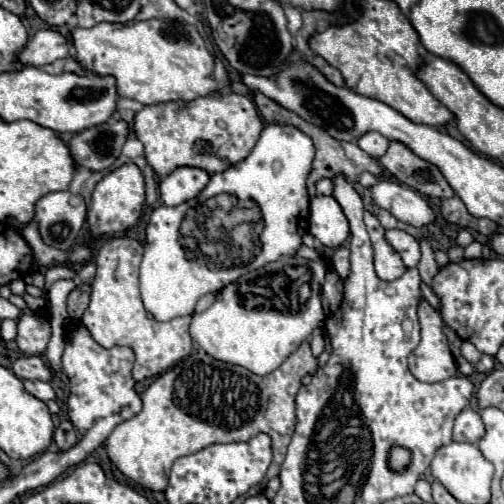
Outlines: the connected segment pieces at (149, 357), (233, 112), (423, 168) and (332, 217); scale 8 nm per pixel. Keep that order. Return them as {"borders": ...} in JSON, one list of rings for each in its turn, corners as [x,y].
{"borders":[[[[113,238],[105,242],[95,258],[97,274],[91,286],[91,302],[81,318],[81,324],[89,330],[91,338],[103,346],[127,346],[135,352],[135,364],[131,376],[135,382],[155,378],[181,362],[191,352],[189,322],[191,316],[173,318],[169,322],[157,322],[145,308],[139,296],[139,264],[143,246],[133,238]]],[[[209,94],[195,102],[163,102],[145,106],[135,114],[135,136],[145,146],[145,160],[157,176],[165,178],[179,166],[195,166],[209,174],[223,172],[247,158],[259,140],[263,122],[255,104],[241,94]]],[[[389,142],[387,152],[379,158],[379,164],[391,172],[401,184],[417,190],[419,194],[431,198],[451,198],[453,188],[447,184],[445,176],[431,162],[415,156],[403,142]]],[[[315,196],[309,206],[309,232],[323,246],[339,248],[349,238],[349,222],[333,196]]]]}

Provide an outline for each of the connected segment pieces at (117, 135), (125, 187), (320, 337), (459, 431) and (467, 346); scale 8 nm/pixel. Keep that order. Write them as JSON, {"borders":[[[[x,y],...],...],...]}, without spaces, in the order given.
{"borders":[[[[103,122],[83,132],[73,134],[67,142],[75,168],[87,168],[99,172],[109,168],[121,154],[121,146],[127,140],[127,122]]],[[[125,164],[113,172],[109,172],[101,182],[97,182],[93,200],[87,212],[87,224],[91,240],[101,240],[103,236],[113,236],[115,232],[123,232],[135,226],[141,218],[145,202],[145,184],[143,174],[135,164]]],[[[315,328],[315,332],[311,334],[311,350],[315,356],[319,356],[325,350],[325,332],[323,328]]],[[[465,408],[457,418],[453,426],[453,440],[455,442],[477,442],[485,434],[481,416],[473,408]]],[[[463,342],[461,344],[461,356],[467,358],[471,364],[477,364],[477,360],[481,358],[481,352],[471,342]]]]}

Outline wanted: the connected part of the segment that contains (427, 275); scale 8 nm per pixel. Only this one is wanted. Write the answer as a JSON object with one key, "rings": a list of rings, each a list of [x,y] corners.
{"rings":[[[425,238],[419,240],[419,246],[421,246],[423,256],[421,256],[419,264],[417,264],[417,270],[419,270],[419,274],[421,274],[421,280],[423,280],[427,286],[431,286],[431,280],[435,278],[435,272],[439,272],[439,266],[437,266],[437,262],[435,262],[431,244],[429,244]]]}

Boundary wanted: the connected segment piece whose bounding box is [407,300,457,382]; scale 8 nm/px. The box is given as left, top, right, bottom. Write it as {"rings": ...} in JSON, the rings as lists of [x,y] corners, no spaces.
{"rings":[[[421,300],[417,314],[421,322],[421,342],[407,358],[409,372],[421,382],[439,382],[455,376],[457,366],[449,348],[449,340],[443,334],[441,314],[425,300]]]}

